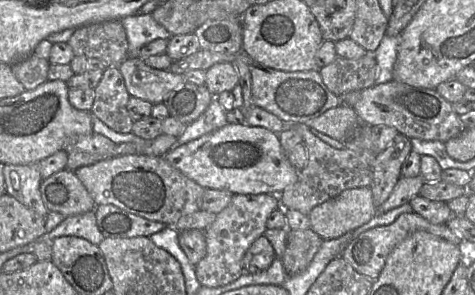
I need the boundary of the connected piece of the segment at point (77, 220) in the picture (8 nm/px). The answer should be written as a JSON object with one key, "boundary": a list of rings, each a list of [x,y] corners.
{"boundary":[[[95,211],[66,217],[57,227],[46,232],[37,241],[51,242],[60,236],[82,237],[97,246],[105,238],[97,225]]]}

